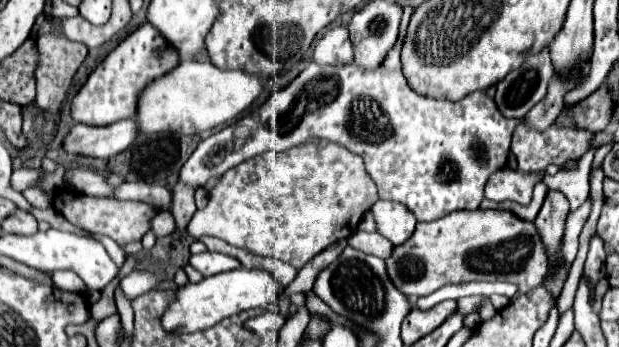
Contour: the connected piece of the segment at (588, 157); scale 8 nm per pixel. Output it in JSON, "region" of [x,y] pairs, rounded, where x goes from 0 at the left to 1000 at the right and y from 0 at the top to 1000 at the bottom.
{"region":[[[952,427],[939,461],[929,467],[926,484],[906,484],[897,507],[890,507],[887,524],[880,524],[890,548],[910,553],[922,588],[922,605],[935,599],[942,576],[952,565],[952,496],[955,467],[964,427]]]}

